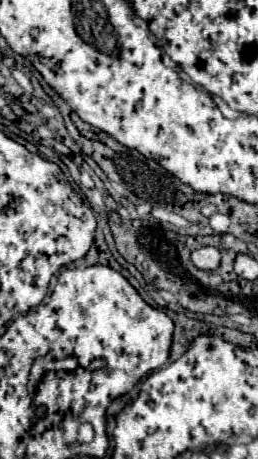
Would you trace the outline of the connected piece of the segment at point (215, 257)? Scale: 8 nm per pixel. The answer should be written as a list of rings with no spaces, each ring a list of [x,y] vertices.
[[[203,246],[203,248],[197,248],[191,252],[191,260],[199,270],[213,272],[221,264],[221,252],[213,246]]]

